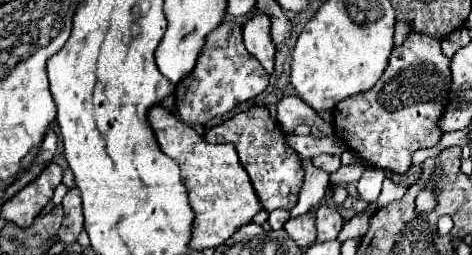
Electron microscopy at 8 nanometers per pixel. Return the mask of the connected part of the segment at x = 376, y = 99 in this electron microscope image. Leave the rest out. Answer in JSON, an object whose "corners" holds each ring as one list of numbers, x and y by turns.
{"corners":[[412,31,400,47,392,49,390,61,376,85,360,95,348,97,332,111,334,135,342,145,360,157,364,167,392,173,406,173,416,149,434,147,442,131,436,127,452,85,450,59,442,53,440,41]]}

